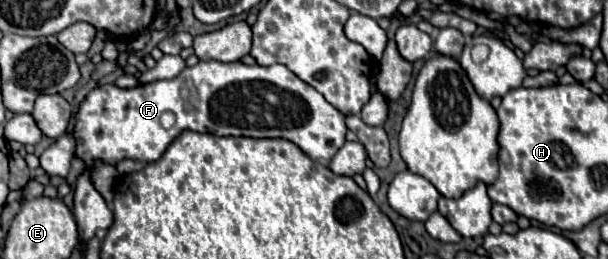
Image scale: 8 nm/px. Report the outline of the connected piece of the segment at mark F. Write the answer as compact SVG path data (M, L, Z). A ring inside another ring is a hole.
M199 61L195 67L185 67L175 79L153 81L153 83L137 85L133 89L121 89L111 83L97 85L79 103L75 125L73 125L73 137L75 137L73 155L85 163L85 171L77 177L77 185L75 185L73 215L77 219L77 225L85 241L89 241L97 229L109 229L113 223L113 211L105 203L103 195L91 183L95 161L107 165L117 165L121 159L137 159L141 163L153 163L185 129L199 133L213 133L213 135L287 139L315 161L331 161L333 155L345 145L345 133L347 133L345 115L337 111L317 89L313 89L311 85L301 81L295 73L291 73L285 65L263 67L263 65L245 65L245 63Z

